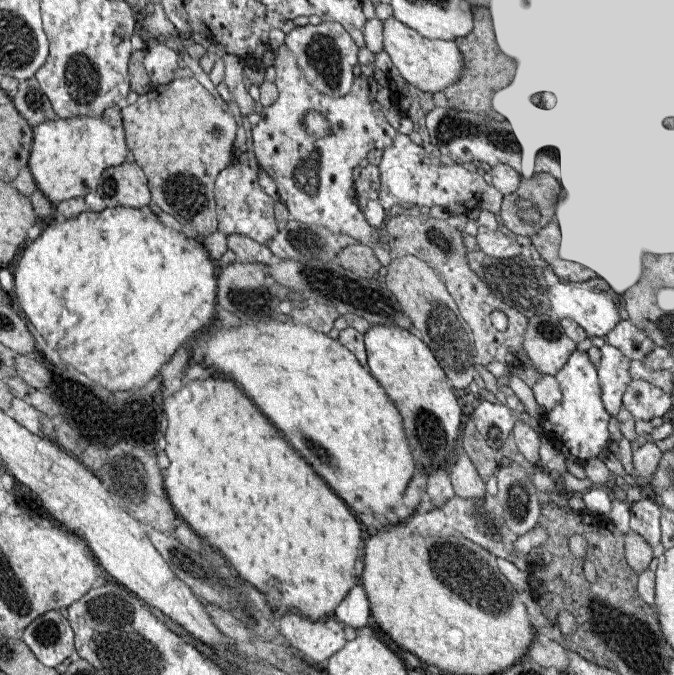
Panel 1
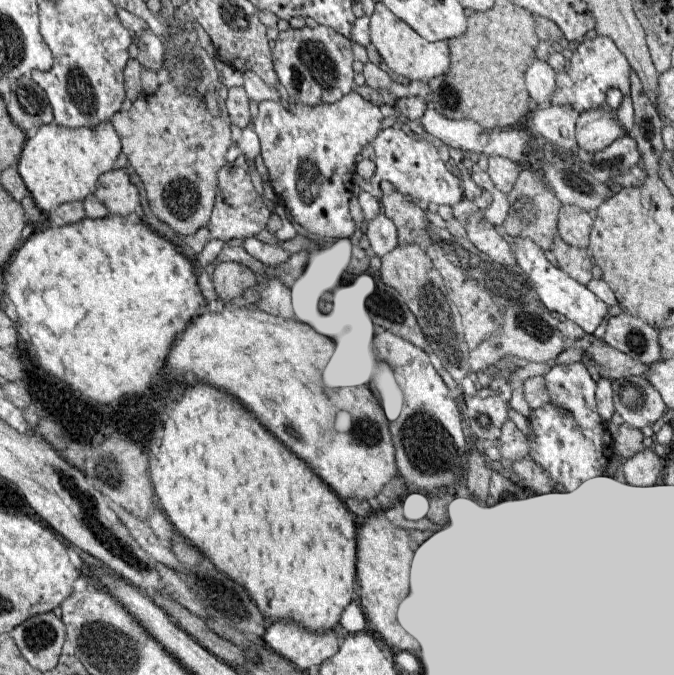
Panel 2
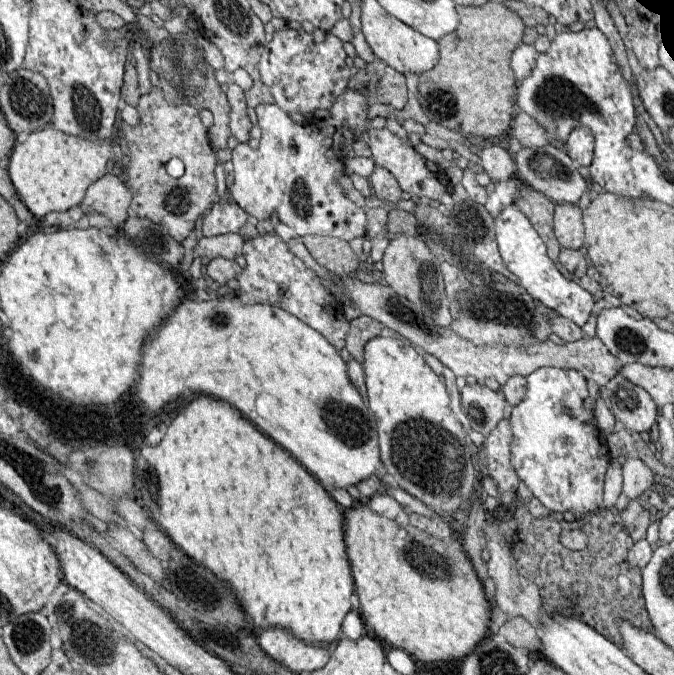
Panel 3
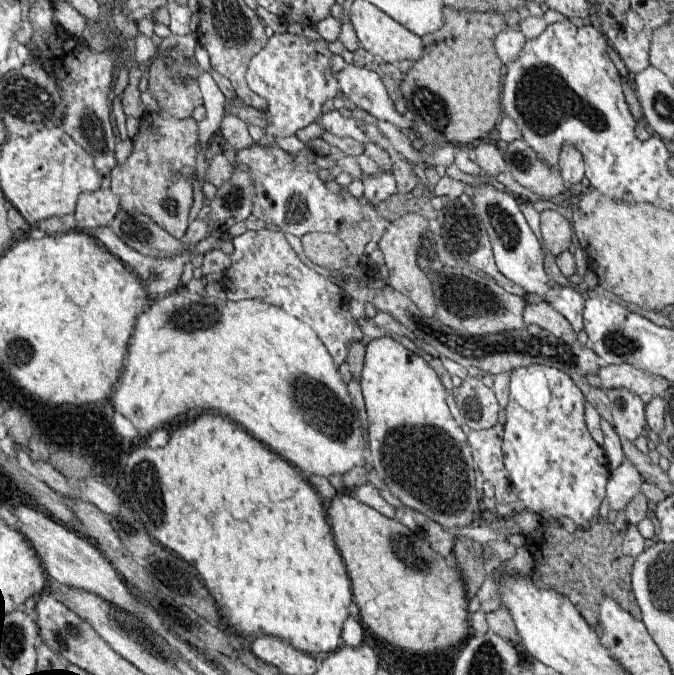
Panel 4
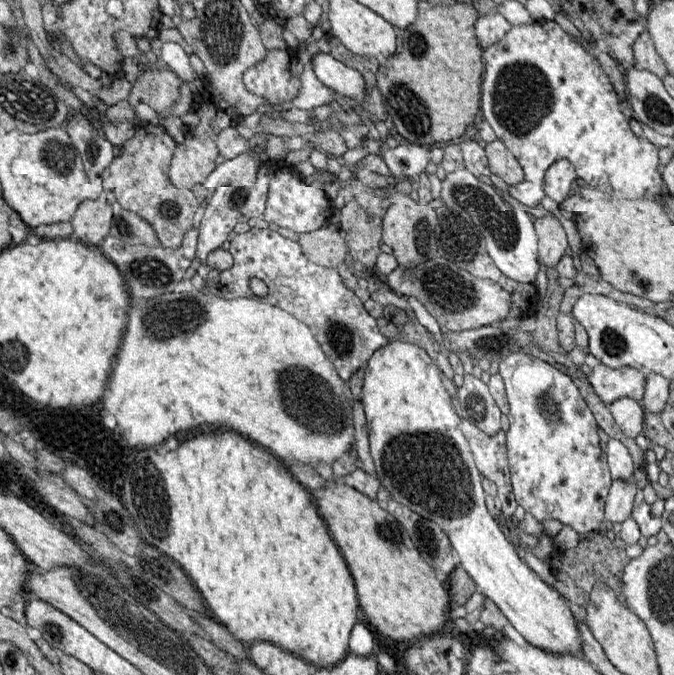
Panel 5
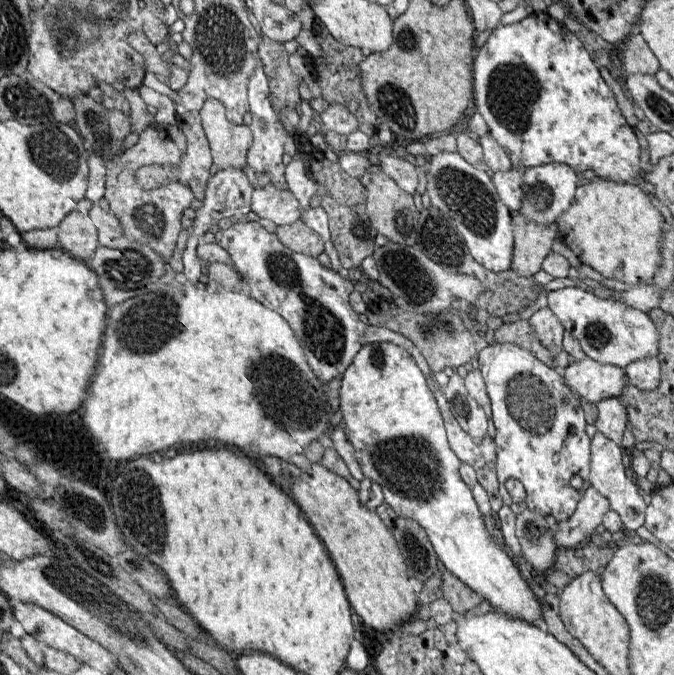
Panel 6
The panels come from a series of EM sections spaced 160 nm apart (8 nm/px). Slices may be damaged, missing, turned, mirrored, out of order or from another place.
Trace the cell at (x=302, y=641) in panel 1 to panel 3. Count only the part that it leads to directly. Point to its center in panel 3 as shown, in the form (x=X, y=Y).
(x=290, y=653)

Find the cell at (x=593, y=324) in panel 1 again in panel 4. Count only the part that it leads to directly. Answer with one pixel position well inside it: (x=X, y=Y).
(x=518, y=254)

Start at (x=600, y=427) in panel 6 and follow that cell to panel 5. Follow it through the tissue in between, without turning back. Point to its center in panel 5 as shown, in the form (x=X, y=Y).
(x=629, y=414)

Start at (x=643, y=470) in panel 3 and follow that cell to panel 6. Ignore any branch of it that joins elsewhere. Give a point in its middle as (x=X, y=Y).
(x=590, y=514)

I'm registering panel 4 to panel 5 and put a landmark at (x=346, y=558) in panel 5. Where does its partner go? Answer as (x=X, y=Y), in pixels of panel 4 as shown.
(x=339, y=558)

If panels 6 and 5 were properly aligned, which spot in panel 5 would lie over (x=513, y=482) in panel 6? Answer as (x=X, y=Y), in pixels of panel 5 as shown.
(x=524, y=486)

